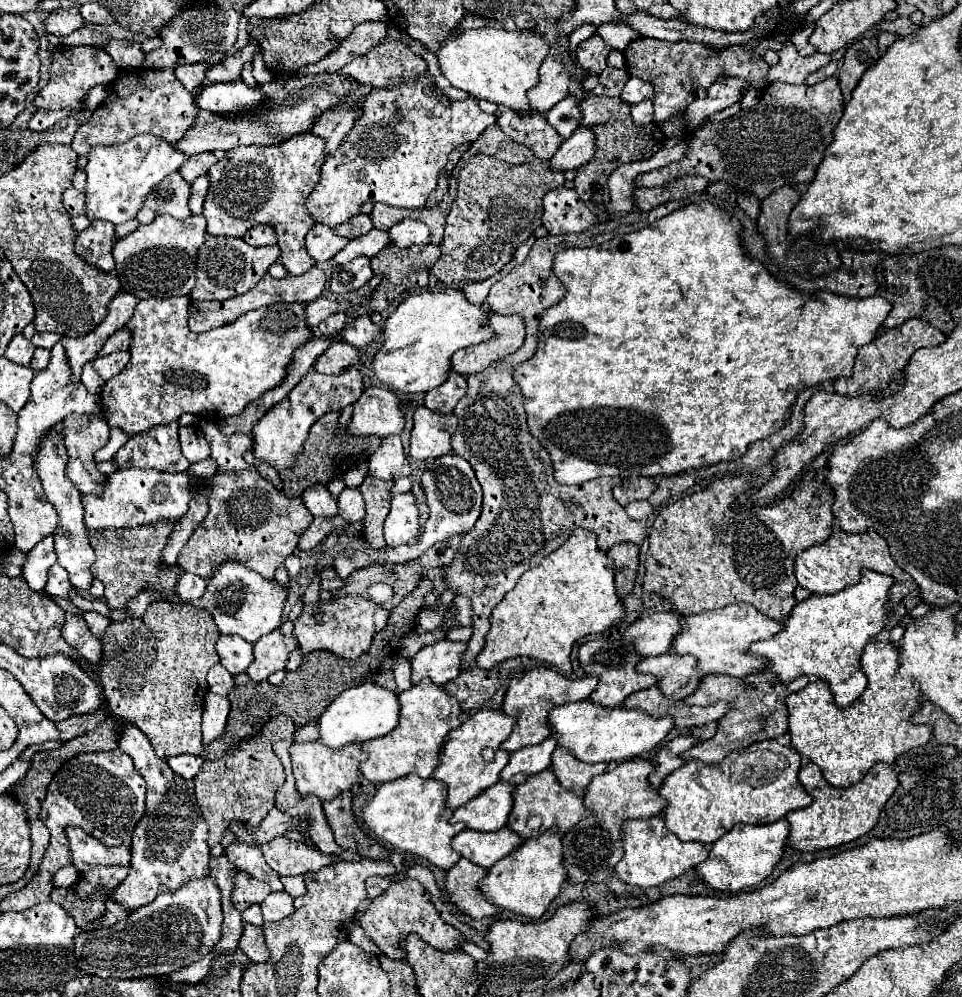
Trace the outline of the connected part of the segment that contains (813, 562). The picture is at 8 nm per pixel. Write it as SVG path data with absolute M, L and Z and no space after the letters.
M836 531L826 543L802 551L796 557L796 565L794 565L798 585L808 589L810 593L818 593L818 595L832 595L832 593L838 593L840 589L852 585L854 581L860 579L860 571L864 567L894 577L895 583L890 589L890 605L898 605L902 599L917 588L912 577L894 563L894 559L890 557L886 539L880 537L876 531L866 531L864 535L862 533L848 535L844 531Z

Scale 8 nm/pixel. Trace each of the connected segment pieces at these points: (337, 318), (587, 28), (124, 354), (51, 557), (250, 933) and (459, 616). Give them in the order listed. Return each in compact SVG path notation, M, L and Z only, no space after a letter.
M332 313L326 321L322 321L322 323L318 325L322 337L338 337L338 341L342 341L342 337L340 337L338 333L344 329L346 319L348 319L348 317L346 317L344 313Z
M586 24L578 27L575 31L571 33L569 36L570 47L572 49L572 55L576 58L576 47L578 47L579 43L596 33L597 28L593 25Z
M118 351L118 353L104 355L100 359L94 359L92 361L92 367L96 369L96 373L102 379L112 379L114 375L118 375L126 367L128 359L130 359L130 353L128 351Z
M52 535L44 537L30 553L28 561L24 565L24 579L32 587L32 591L42 591L46 581L48 581L48 569L50 565L56 563L56 553L54 553L54 539Z
M244 925L244 933L238 945L250 961L266 961L268 959L268 949L264 943L264 935L262 935L262 927L254 927L254 925Z
M456 595L454 601L452 601L452 607L454 607L454 619L458 621L458 625L462 627L470 627L472 625L472 611L470 611L470 601L462 595Z

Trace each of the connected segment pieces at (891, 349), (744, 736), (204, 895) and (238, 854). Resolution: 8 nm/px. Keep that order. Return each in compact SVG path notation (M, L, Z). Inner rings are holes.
M908 319L904 325L894 327L894 329L886 329L880 337L876 337L872 343L864 345L858 349L856 355L856 363L854 363L854 373L848 379L836 379L834 381L834 389L840 395L864 395L864 393L872 393L872 391L882 391L888 387L890 379L900 375L900 371L904 369L906 361L912 357L912 353L920 347L926 345L940 345L946 341L946 335L932 327L928 321L924 319Z
M752 673L746 677L730 677L730 675L706 675L698 689L684 697L686 705L712 705L716 701L726 701L728 711L724 717L718 719L716 735L708 741L702 741L688 751L682 753L684 761L698 759L704 763L720 763L728 753L740 751L752 743L764 741L764 739L778 739L788 731L788 713L786 713L786 695L800 691L808 685L808 677L798 677L792 683L780 683L772 673Z
M210 877L204 881L188 881L176 893L164 893L156 897L150 905L144 905L130 913L128 921L114 925L112 929L94 929L82 931L74 939L76 965L92 975L100 977L118 977L118 979L140 979L140 977L158 977L170 975L190 963L208 955L222 937L222 907L220 907L220 889L212 883Z
M233 843L226 848L226 857L240 867L242 871L250 873L254 879L260 879L270 885L272 891L284 891L280 875L264 861L264 855L257 846Z

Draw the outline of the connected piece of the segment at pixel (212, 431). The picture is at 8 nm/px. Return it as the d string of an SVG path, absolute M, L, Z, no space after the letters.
M202 421L200 429L212 449L212 459L218 463L218 471L242 471L248 469L242 455L252 451L252 435L250 433L234 433L232 437L224 437L213 421Z

